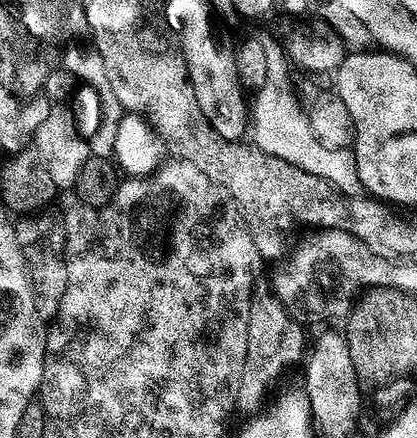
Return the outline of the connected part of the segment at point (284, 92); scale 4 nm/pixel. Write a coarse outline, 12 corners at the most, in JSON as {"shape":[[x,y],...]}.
{"shape":[[257,36],[268,81],[252,103],[253,146],[327,179],[344,195],[362,182],[353,150],[310,132],[287,52]]}

